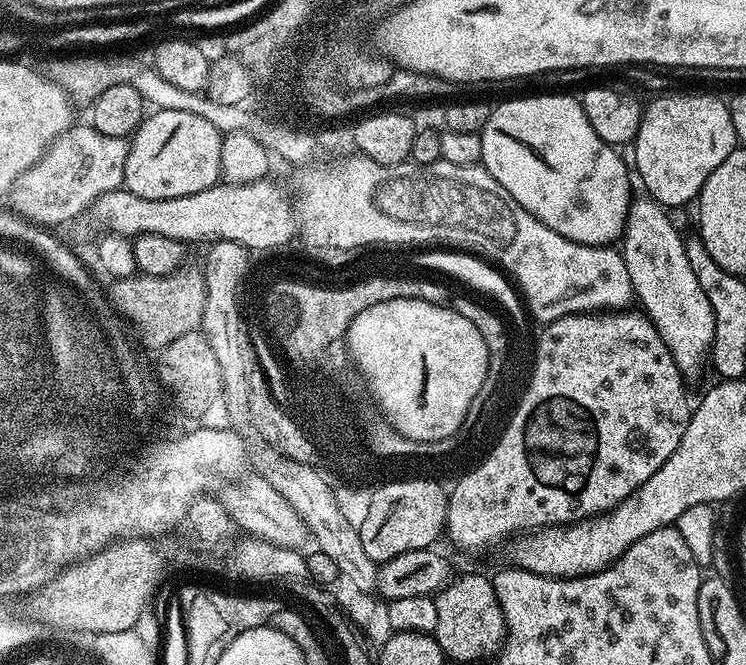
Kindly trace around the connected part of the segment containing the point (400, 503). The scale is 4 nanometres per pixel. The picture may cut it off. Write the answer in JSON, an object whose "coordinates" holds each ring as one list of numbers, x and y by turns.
{"coordinates":[[428,483,400,484,384,488,379,494,372,501,372,512,358,520,366,558,381,566,396,555,432,548,437,543,437,528,440,528,441,516,444,516,444,499,437,487]]}

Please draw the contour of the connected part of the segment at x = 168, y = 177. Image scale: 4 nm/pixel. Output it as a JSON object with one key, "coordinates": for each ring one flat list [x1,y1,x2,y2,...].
{"coordinates":[[156,110,145,115,139,128,132,133,128,145,123,187,138,194,138,198,186,198,186,194,198,194,210,186,221,183,222,142,224,136,213,124,198,114,186,110]]}

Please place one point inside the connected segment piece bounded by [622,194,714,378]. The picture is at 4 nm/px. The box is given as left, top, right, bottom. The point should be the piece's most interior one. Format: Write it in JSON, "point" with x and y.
{"point":[662,279]}

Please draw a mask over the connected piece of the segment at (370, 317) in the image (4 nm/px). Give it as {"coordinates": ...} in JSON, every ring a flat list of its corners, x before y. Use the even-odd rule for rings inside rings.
{"coordinates":[[425,300,381,302,352,320,346,339,351,359,361,367,366,366,367,379,382,384,378,400,386,409,386,415,400,420,396,429,418,443,435,445,450,438,462,426,466,414,473,410,485,390,490,365,486,342,470,318,462,318,462,314,445,305]]}

